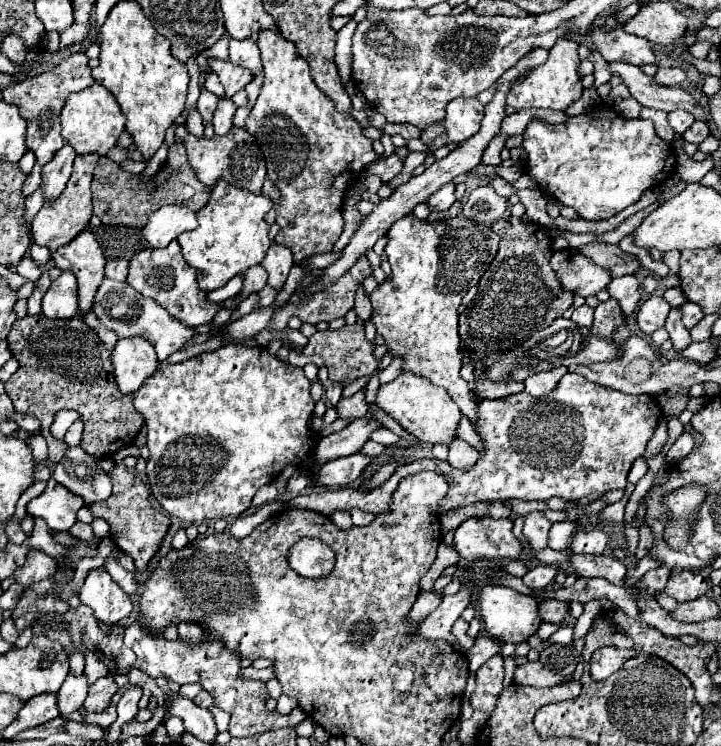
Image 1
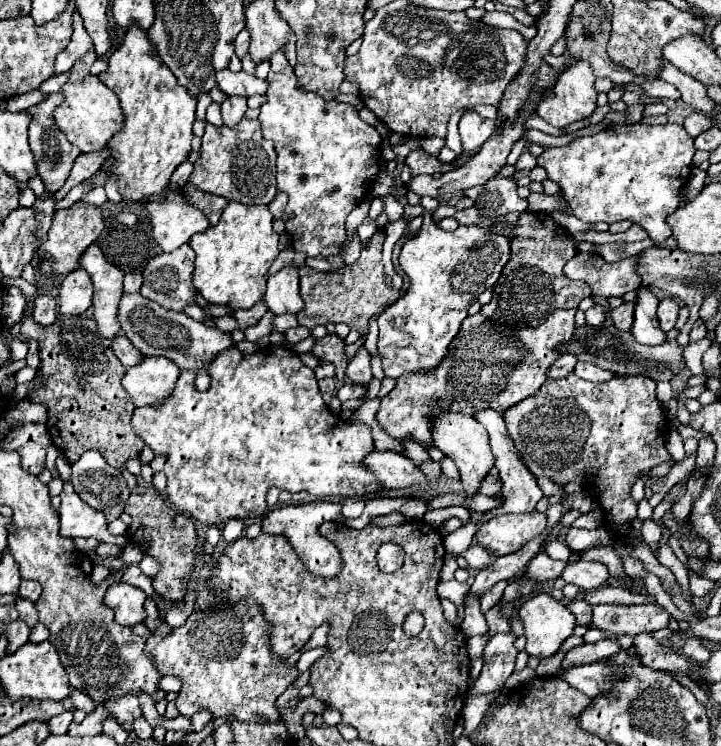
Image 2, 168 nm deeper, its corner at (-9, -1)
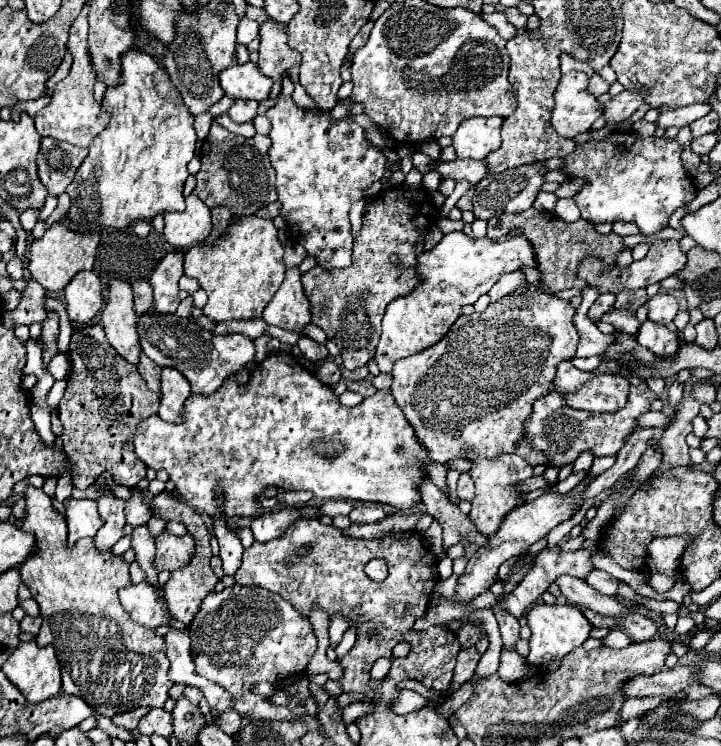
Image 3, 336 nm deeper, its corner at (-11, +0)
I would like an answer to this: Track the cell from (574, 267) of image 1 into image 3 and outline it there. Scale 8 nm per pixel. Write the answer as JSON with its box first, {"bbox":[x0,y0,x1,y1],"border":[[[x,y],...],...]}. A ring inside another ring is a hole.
{"bbox":[578,240,686,294],"border":[[[656,240],[646,258],[644,260],[638,260],[638,262],[632,262],[630,266],[622,268],[618,264],[614,266],[606,266],[604,260],[600,258],[584,258],[580,264],[578,264],[578,278],[586,280],[592,288],[596,288],[600,294],[604,292],[610,292],[610,294],[618,294],[622,290],[636,290],[636,288],[646,288],[648,284],[656,284],[668,276],[674,276],[678,270],[684,268],[684,262],[686,262],[686,254],[680,250],[680,244],[678,240]]]}

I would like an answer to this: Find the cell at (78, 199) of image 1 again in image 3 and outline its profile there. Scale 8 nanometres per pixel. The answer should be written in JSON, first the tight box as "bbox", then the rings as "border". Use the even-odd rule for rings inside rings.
{"bbox":[26,222,100,292],"border":[[[54,222],[46,234],[40,240],[34,240],[28,250],[28,262],[26,268],[30,276],[40,282],[48,292],[58,292],[62,290],[80,270],[92,270],[94,258],[96,258],[96,248],[100,242],[100,234],[96,232],[76,232],[70,230],[64,222]]]}

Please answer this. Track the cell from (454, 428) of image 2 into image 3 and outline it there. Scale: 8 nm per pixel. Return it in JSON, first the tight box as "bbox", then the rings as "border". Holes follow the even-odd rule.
{"bbox":[468,454,532,536],"border":[[[502,454],[500,458],[470,458],[472,468],[472,480],[476,486],[476,496],[472,500],[472,510],[468,514],[468,518],[472,520],[472,524],[478,528],[480,534],[490,536],[498,530],[500,526],[500,518],[504,518],[504,514],[508,514],[508,510],[512,510],[514,506],[522,504],[520,500],[520,492],[512,490],[510,484],[530,478],[532,476],[532,466],[528,466],[520,456],[516,454]]]}

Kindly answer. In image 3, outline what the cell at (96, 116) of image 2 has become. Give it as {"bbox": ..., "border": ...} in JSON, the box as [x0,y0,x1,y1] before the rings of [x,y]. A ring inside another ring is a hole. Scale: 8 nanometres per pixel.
{"bbox":[36,6,110,148],"border":[[[88,6],[82,8],[82,12],[78,14],[78,18],[72,22],[72,28],[70,28],[68,48],[74,56],[70,74],[54,86],[52,102],[36,114],[36,130],[40,136],[52,136],[58,140],[66,140],[80,148],[88,148],[90,142],[106,128],[106,124],[110,120],[108,110],[100,102],[94,100],[94,92],[92,92],[94,82],[96,82],[96,72],[92,68],[92,56],[88,52],[88,20],[86,20],[86,16],[88,16]]]}

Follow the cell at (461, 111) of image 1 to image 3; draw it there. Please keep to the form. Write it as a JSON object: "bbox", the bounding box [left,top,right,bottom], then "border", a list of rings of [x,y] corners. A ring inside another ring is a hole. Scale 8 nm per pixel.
{"bbox":[454,118,502,160],"border":[[[466,118],[454,134],[454,150],[458,158],[484,160],[488,152],[500,146],[502,118]]]}

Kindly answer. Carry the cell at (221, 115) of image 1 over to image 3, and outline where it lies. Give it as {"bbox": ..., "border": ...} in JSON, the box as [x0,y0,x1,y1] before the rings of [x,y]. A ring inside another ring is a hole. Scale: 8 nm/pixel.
{"bbox":[228,100,258,122],"border":[[[234,100],[234,104],[228,110],[228,116],[232,118],[232,122],[252,122],[256,116],[256,108],[258,102],[256,100]]]}

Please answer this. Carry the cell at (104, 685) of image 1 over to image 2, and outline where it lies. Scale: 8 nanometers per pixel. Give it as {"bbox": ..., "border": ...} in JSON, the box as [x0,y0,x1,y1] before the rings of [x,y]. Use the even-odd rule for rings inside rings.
{"bbox":[104,693,142,723],"border":[[[130,693],[124,695],[124,697],[118,697],[118,699],[106,701],[104,703],[104,709],[108,709],[108,713],[112,717],[116,717],[118,723],[126,723],[126,721],[132,721],[132,719],[142,717],[142,709],[140,709],[138,697],[136,695],[130,695]]]}

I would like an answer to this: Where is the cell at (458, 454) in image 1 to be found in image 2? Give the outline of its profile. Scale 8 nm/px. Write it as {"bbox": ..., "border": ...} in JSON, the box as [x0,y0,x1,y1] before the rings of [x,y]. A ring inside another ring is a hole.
{"bbox":[480,475,502,495],"border":[[[488,475],[488,479],[484,479],[482,481],[482,485],[480,485],[480,493],[484,493],[484,495],[500,495],[500,491],[502,491],[502,485],[500,485],[500,481],[498,481],[498,477],[494,477],[494,475]]]}

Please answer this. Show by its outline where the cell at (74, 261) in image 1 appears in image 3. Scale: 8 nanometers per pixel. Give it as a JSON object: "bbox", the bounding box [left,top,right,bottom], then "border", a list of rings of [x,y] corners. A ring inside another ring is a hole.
{"bbox":[102,278,142,364],"border":[[[108,278],[106,304],[102,310],[102,326],[112,348],[132,364],[138,364],[142,352],[136,332],[136,312],[132,302],[132,286],[120,278]]]}

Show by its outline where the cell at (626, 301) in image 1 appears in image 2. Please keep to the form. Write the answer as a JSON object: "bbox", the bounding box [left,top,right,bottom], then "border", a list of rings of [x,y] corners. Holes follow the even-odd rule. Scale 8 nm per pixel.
{"bbox":[632,287,666,345],"border":[[[646,287],[638,289],[632,335],[642,345],[660,345],[666,341],[666,333],[660,329],[656,319],[656,307],[658,307],[658,301],[652,295],[652,291],[648,291]]]}

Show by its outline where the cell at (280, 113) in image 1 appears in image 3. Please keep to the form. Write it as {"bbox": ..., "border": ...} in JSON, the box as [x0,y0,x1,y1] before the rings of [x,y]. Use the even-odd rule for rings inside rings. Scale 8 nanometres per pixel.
{"bbox":[266,74,386,268],"border":[[[288,74],[282,76],[282,90],[276,100],[276,104],[266,112],[270,118],[272,130],[272,146],[268,150],[272,166],[276,170],[276,190],[278,190],[278,200],[282,204],[282,218],[286,220],[290,234],[296,242],[300,242],[310,256],[316,258],[316,262],[322,268],[344,268],[350,262],[352,254],[352,234],[350,234],[350,220],[348,212],[354,202],[364,198],[364,190],[378,182],[384,176],[384,166],[386,166],[386,156],[384,152],[368,142],[364,128],[360,128],[354,122],[354,116],[344,116],[340,120],[332,120],[330,112],[322,110],[304,110],[296,106],[292,100],[292,80]]]}

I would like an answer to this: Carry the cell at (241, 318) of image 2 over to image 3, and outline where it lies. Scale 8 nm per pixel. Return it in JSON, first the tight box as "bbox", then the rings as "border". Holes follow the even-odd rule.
{"bbox":[214,318,268,340],"border":[[[252,318],[252,320],[228,320],[228,322],[220,322],[216,324],[214,332],[216,334],[232,334],[238,332],[242,336],[248,336],[250,340],[256,340],[258,336],[262,336],[266,332],[268,324],[262,318]]]}

